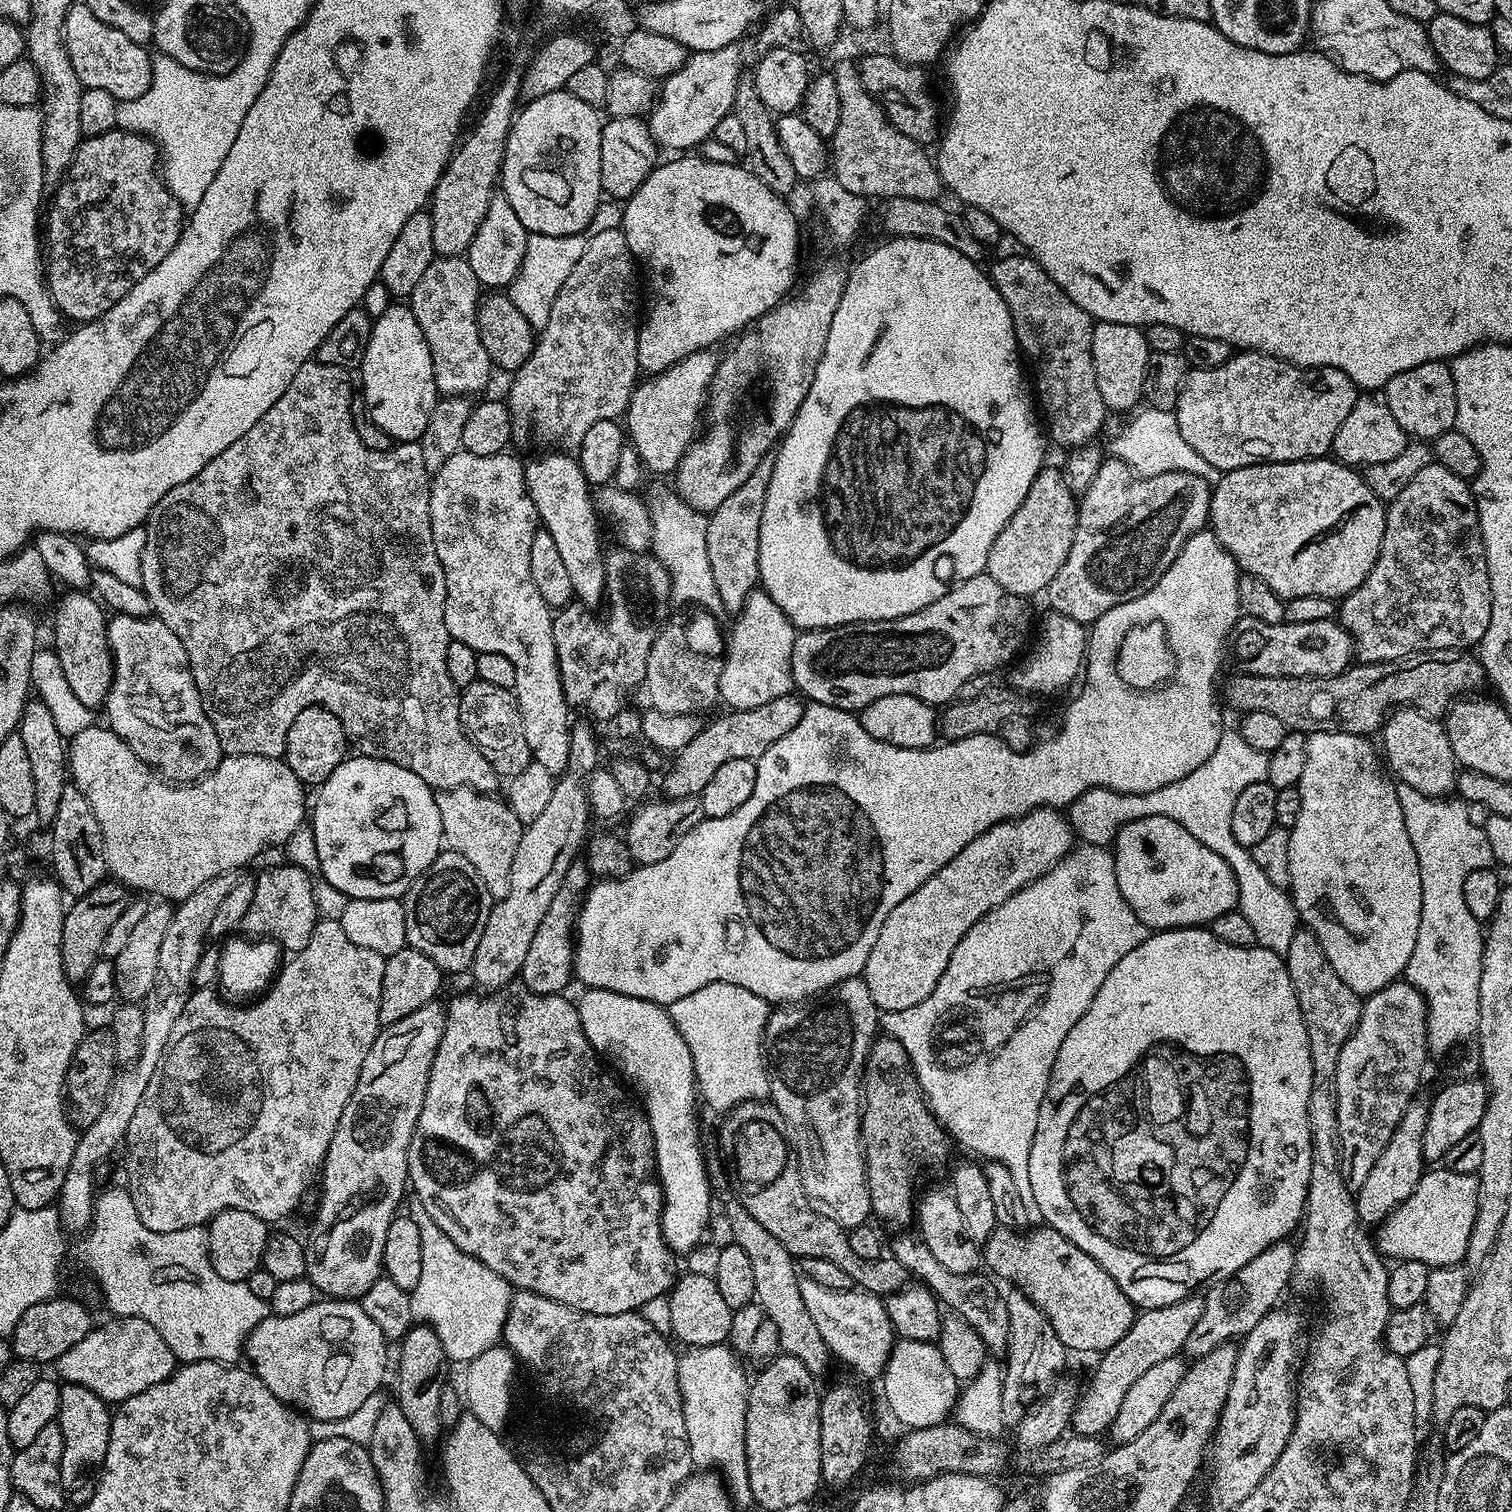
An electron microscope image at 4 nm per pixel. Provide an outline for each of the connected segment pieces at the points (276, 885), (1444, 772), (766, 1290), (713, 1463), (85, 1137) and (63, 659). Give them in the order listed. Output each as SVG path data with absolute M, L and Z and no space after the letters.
M281 862L277 868L268 868L254 880L254 899L250 901L250 910L246 910L246 918L242 925L243 931L252 938L267 938L276 941L285 953L295 954L302 951L306 942L310 942L312 932L316 928L318 913L314 902L312 877L304 868L287 862Z
M1397 707L1384 721L1383 736L1383 759L1399 783L1414 786L1414 790L1437 798L1447 797L1455 789L1458 765L1454 750L1450 750L1450 738L1437 717L1428 716L1416 708Z
M733 1202L727 1206L726 1213L733 1223L735 1243L742 1246L742 1250L746 1250L754 1269L755 1303L760 1305L766 1319L778 1326L778 1338L782 1338L781 1353L798 1358L798 1362L802 1362L802 1366L806 1366L812 1376L823 1377L823 1372L834 1364L834 1357L814 1326L814 1321L802 1300L797 1261L778 1238L774 1238L769 1230L746 1211L743 1204Z
M727 1343L714 1346L689 1347L678 1356L678 1390L682 1394L682 1410L686 1414L686 1438L690 1442L692 1463L700 1470L715 1470L722 1477L728 1495L737 1509L752 1508L754 1501L750 1490L750 1474L746 1466L746 1406L750 1376L740 1365L741 1357L733 1352Z
M227 872L218 878L210 878L206 886L198 886L194 894L179 901L172 909L170 926L162 938L162 947L158 954L158 974L154 974L154 986L150 986L150 994L142 1001L144 1021L142 1022L142 1050L133 1064L121 1067L112 1080L110 1094L106 1094L106 1106L102 1106L102 1114L94 1126L83 1129L79 1133L74 1150L74 1158L70 1158L70 1166L66 1170L66 1178L60 1187L58 1211L60 1223L69 1233L83 1233L91 1225L94 1211L96 1188L96 1164L100 1164L128 1133L130 1118L134 1118L134 1110L138 1110L138 1102L142 1102L142 1094L146 1094L146 1086L150 1086L150 1078L160 1061L160 1051L170 1038L170 1030L174 1030L174 1022L178 1014L186 1006L189 996L194 991L194 970L198 966L200 956L209 943L210 921L218 906L234 890L238 882L236 872Z
M68 590L56 604L56 617L52 620L52 636L56 639L54 653L61 663L62 673L74 690L75 697L83 706L93 710L99 709L108 696L112 685L112 651L108 645L108 622L106 609L99 599L88 590Z

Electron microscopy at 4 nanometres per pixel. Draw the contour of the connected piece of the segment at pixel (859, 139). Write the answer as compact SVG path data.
M848 60L841 62L837 68L834 68L834 75L838 82L838 98L841 99L842 103L840 106L840 117L838 117L838 130L830 138L830 172L833 177L836 178L842 186L865 198L872 198L872 196L880 196L881 201L889 200L890 198L918 198L919 200L934 200L939 201L941 199L940 192L942 193L942 185L940 183L940 171L936 169L933 157L927 156L925 145L914 142L906 134L902 134L902 130L898 130L898 126L894 126L890 122L890 118L886 118L886 114L882 110L882 106L879 102L873 98L870 93L866 90L866 86L862 82L860 77L860 69L855 63L852 64Z

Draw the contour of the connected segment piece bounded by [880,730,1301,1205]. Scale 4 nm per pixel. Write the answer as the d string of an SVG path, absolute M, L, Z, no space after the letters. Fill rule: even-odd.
M1224 730L1221 731L1220 741L1214 754L1210 754L1210 758L1206 758L1206 762L1202 766L1198 766L1198 770L1186 774L1186 778L1178 778L1178 782L1170 782L1170 786L1162 786L1162 790L1147 791L1146 794L1126 794L1112 791L1109 788L1091 788L1086 791L1068 806L1066 815L1073 831L1090 844L1077 843L1072 851L1065 854L1045 876L1040 876L1034 882L1030 882L1025 888L1018 890L1010 898L1006 898L1006 902L1002 902L1002 906L990 910L978 922L974 922L974 926L970 926L970 930L966 932L962 942L958 942L958 946L954 946L954 954L950 954L950 962L946 966L942 978L938 978L938 986L934 986L930 998L922 998L922 1002L918 1002L918 1006L910 1006L907 1010L880 1013L880 1028L887 1035L902 1042L902 1048L906 1050L908 1060L912 1063L912 1069L916 1073L916 1080L920 1083L920 1090L924 1093L925 1100L928 1101L928 1107L932 1109L936 1119L944 1124L945 1131L955 1141L956 1139L961 1140L970 1151L985 1156L983 1158L985 1161L1006 1166L1006 1170L1010 1170L1014 1182L1018 1185L1018 1190L1022 1193L1022 1202L1029 1205L1033 1203L1030 1190L1030 1146L1034 1142L1034 1134L1038 1130L1038 1114L1042 1110L1042 1102L1046 1098L1050 1074L1054 1070L1054 1058L1058 1058L1058 1050L1062 1050L1062 1042L1066 1042L1066 1034L1070 1034L1074 1022L1078 1022L1078 1018L1082 1018L1082 1014L1086 1014L1086 1010L1090 1010L1090 1002L1094 1002L1094 994L1098 994L1102 982L1106 982L1106 974L1110 974L1110 970L1114 970L1114 966L1118 966L1118 962L1122 962L1122 958L1126 958L1126 954L1130 954L1130 950L1134 950L1134 946L1142 946L1144 939L1150 935L1149 928L1141 922L1138 914L1134 914L1134 910L1130 910L1126 898L1122 898L1122 890L1118 890L1115 855L1109 849L1107 852L1106 849L1099 848L1099 846L1113 845L1122 825L1136 821L1140 817L1160 816L1178 822L1183 828L1190 830L1190 834L1194 834L1194 838L1198 838L1198 842L1202 842L1202 846L1210 846L1210 850L1214 850L1214 854L1226 858L1230 870L1234 870L1234 878L1238 882L1238 911L1246 914L1247 920L1253 924L1256 944L1271 952L1286 953L1290 950L1290 942L1294 939L1296 929L1301 927L1292 897L1285 889L1270 882L1265 871L1258 866L1257 862L1254 862L1251 851L1241 846L1238 838L1234 838L1234 830L1230 830L1230 814L1234 814L1234 802L1238 802L1238 794L1242 794L1242 790L1246 790L1246 786L1254 786L1254 782L1265 782L1267 778L1268 765L1265 753L1254 750L1246 742L1246 738L1240 736L1239 731Z

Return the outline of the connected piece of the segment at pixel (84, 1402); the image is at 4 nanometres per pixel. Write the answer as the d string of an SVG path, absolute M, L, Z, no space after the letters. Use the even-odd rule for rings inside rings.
M65 1382L60 1384L60 1405L55 1423L59 1424L62 1430L62 1486L65 1493L71 1494L73 1505L79 1506L86 1499L85 1493L76 1492L80 1488L84 1471L92 1467L95 1469L104 1463L106 1446L110 1442L112 1417L109 1405L98 1394L94 1394L93 1390L88 1390L82 1385ZM72 1492L76 1493L72 1496Z

